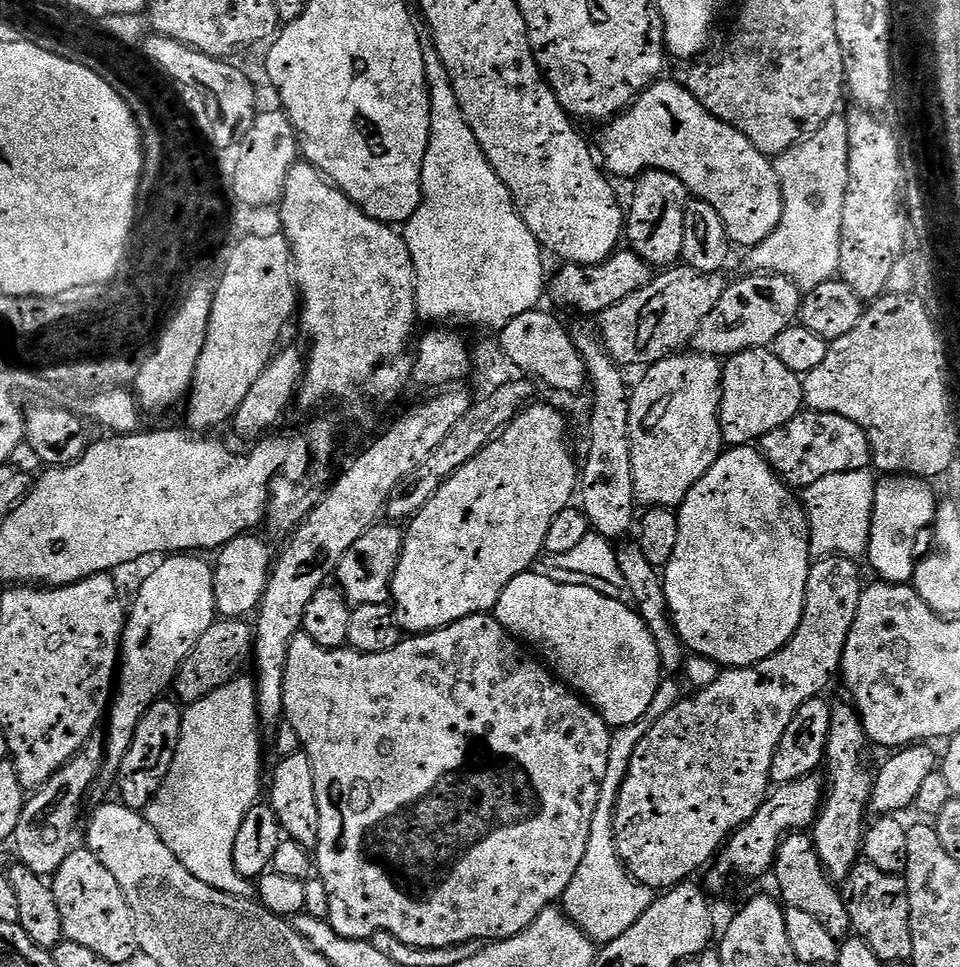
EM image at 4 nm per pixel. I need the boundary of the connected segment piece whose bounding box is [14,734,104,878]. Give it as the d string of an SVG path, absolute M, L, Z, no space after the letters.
M93 734L84 744L84 749L50 782L46 782L38 791L31 793L30 798L25 799L22 818L18 818L14 845L16 844L15 859L25 864L34 874L45 878L55 876L56 871L66 862L66 858L74 851L72 835L76 832L76 823L80 820L80 811L84 808L84 799L88 791L100 779L100 771L104 765L104 736Z

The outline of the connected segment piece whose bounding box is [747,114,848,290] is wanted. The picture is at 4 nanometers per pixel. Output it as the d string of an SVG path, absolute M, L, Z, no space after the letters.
M843 115L831 116L812 136L775 157L776 176L780 179L784 213L782 222L762 243L747 253L748 260L760 274L785 276L802 290L822 286L840 270L840 239L842 238L842 206L848 185L848 121Z

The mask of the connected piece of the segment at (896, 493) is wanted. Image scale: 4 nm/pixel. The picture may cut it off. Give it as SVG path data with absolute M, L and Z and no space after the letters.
M888 474L876 485L866 560L872 563L873 570L880 575L877 577L885 584L909 583L916 573L916 539L920 532L927 528L929 531L938 507L938 499L928 484L931 483L919 476Z

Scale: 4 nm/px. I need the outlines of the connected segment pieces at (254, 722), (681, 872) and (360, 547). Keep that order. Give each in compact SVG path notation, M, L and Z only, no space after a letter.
M237 678L231 684L214 690L183 709L184 721L178 750L164 785L148 803L146 815L150 826L158 830L162 842L174 850L174 858L206 886L231 896L249 895L250 882L234 870L234 838L242 818L261 799L260 796L260 732L262 725L256 712L256 686L251 679Z
M825 556L817 559L808 575L802 622L798 626L798 630L794 630L791 642L782 646L782 650L770 654L770 658L757 664L751 664L749 668L729 668L721 671L716 682L699 689L692 694L696 696L690 697L689 700L688 697L680 699L674 707L666 710L666 714L662 714L662 718L658 718L658 722L654 722L654 726L650 726L646 738L642 738L642 742L638 742L638 750L634 750L634 758L630 758L630 770L620 787L620 797L616 799L616 817L614 818L616 849L620 859L628 867L628 873L638 883L653 890L667 890L695 877L692 875L719 853L732 833L737 828L743 828L750 818L754 818L757 810L764 805L770 792L770 766L774 762L774 754L782 742L782 734L786 734L786 726L790 726L794 714L798 714L800 707L808 700L817 699L823 693L820 691L831 682L832 675L837 675L840 672L846 638L850 634L850 626L854 626L854 618L858 614L858 602L866 587L865 581L860 581L860 568L856 564L859 563L850 556Z
M378 522L342 558L342 562L336 567L334 576L338 581L338 587L344 594L344 599L349 605L357 604L388 604L392 598L392 579L398 570L400 555L404 549L404 532L396 529L395 523L384 524Z

